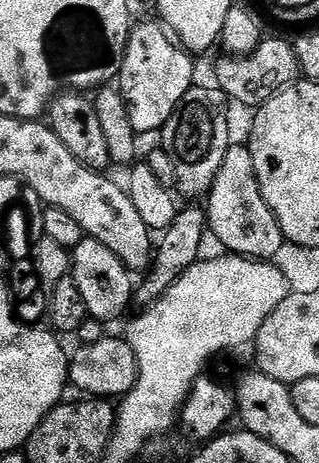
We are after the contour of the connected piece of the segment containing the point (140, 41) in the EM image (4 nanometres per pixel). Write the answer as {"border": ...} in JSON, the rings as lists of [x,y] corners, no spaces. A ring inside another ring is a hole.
{"border":[[[153,19],[138,27],[136,24],[130,30],[121,74],[115,80],[127,105],[127,117],[131,117],[131,129],[135,129],[141,137],[152,131],[153,134],[160,132],[167,125],[171,113],[175,113],[175,105],[179,105],[179,101],[183,101],[185,94],[195,85],[194,56],[177,42],[164,23]]]}

